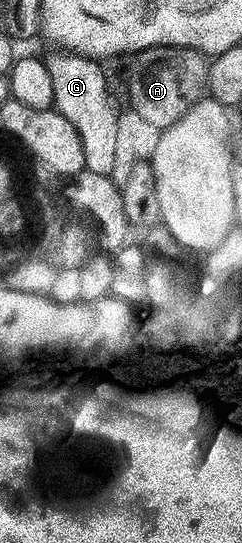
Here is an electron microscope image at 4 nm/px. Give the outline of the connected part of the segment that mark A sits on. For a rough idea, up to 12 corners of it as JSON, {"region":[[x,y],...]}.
{"region":[[167,45],[128,69],[130,109],[161,131],[205,96],[209,58]]}

